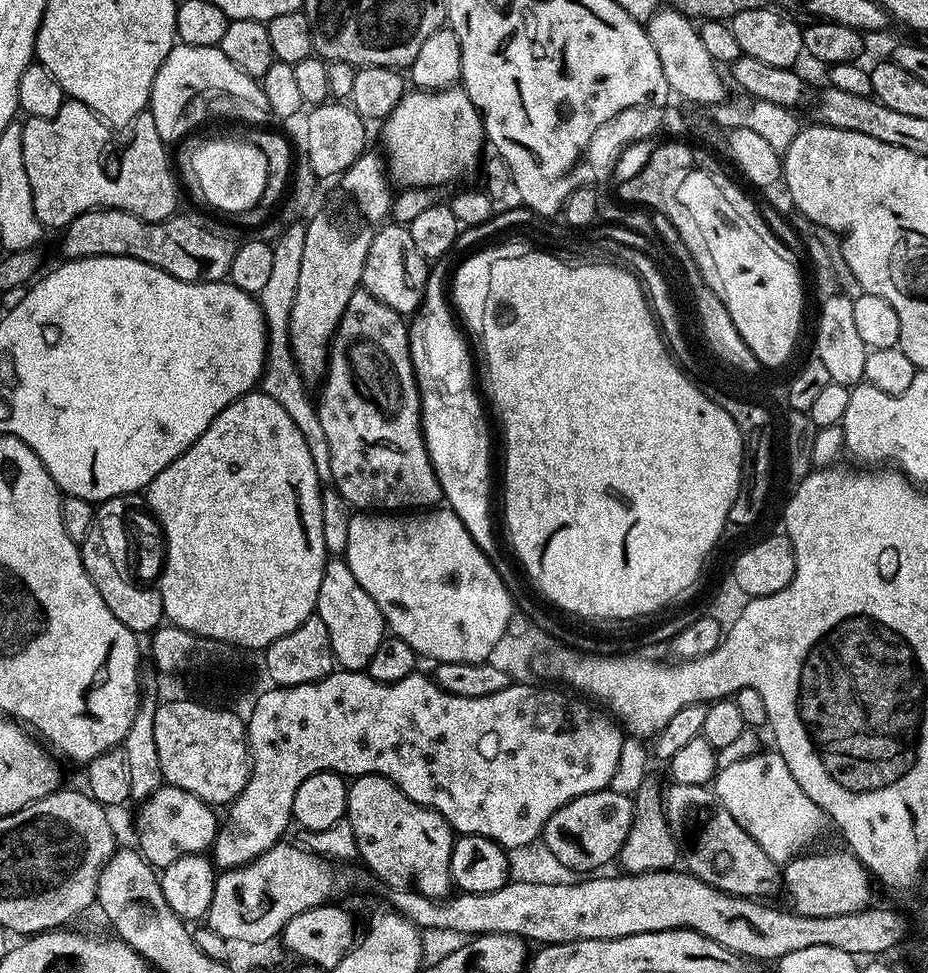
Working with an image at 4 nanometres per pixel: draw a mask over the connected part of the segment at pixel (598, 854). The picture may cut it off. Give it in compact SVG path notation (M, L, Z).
M606 787L600 792L582 794L562 806L546 822L542 833L543 844L564 866L579 874L592 874L603 864L619 857L622 846L630 834L636 805L631 795L613 792Z

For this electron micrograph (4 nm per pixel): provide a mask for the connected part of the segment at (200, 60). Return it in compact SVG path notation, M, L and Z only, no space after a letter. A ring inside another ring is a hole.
M177 43L162 62L152 83L150 111L160 136L180 138L185 135L180 124L176 124L176 116L186 114L188 100L192 100L192 96L196 96L200 88L228 88L228 92L250 98L250 102L259 102L262 99L262 88L257 77L248 76L241 68L234 66L234 62L230 62L230 58L226 58L226 54L222 54L218 46L211 48Z

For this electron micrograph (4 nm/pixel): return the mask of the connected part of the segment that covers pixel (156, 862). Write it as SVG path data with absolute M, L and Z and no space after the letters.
M161 786L153 796L148 797L139 805L140 813L136 816L136 840L138 851L153 868L163 870L172 862L178 862L183 856L198 856L207 853L214 841L218 831L218 819L214 813L213 805L205 804L194 794L190 794L181 788Z

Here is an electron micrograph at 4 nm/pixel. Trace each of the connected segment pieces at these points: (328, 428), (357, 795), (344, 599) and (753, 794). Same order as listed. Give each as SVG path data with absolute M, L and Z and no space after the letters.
M358 290L353 294L332 337L328 372L318 391L320 400L318 396L315 401L316 413L326 433L326 442L330 442L331 483L353 509L371 510L376 514L404 514L409 510L431 510L441 503L440 483L424 445L420 390L412 369L405 317L366 291Z
M358 776L348 784L346 823L354 830L363 867L392 888L412 889L439 901L453 891L450 854L454 829L440 812L415 804L384 776Z
M332 558L325 563L315 615L326 622L335 663L349 672L367 669L370 658L374 658L374 650L378 650L385 638L386 625L374 598L370 598L370 594L358 586L358 578L350 574L347 560Z
M775 750L744 756L719 769L714 781L714 793L722 806L753 836L766 854L783 866L795 860L824 832L824 811L794 782L790 766Z

